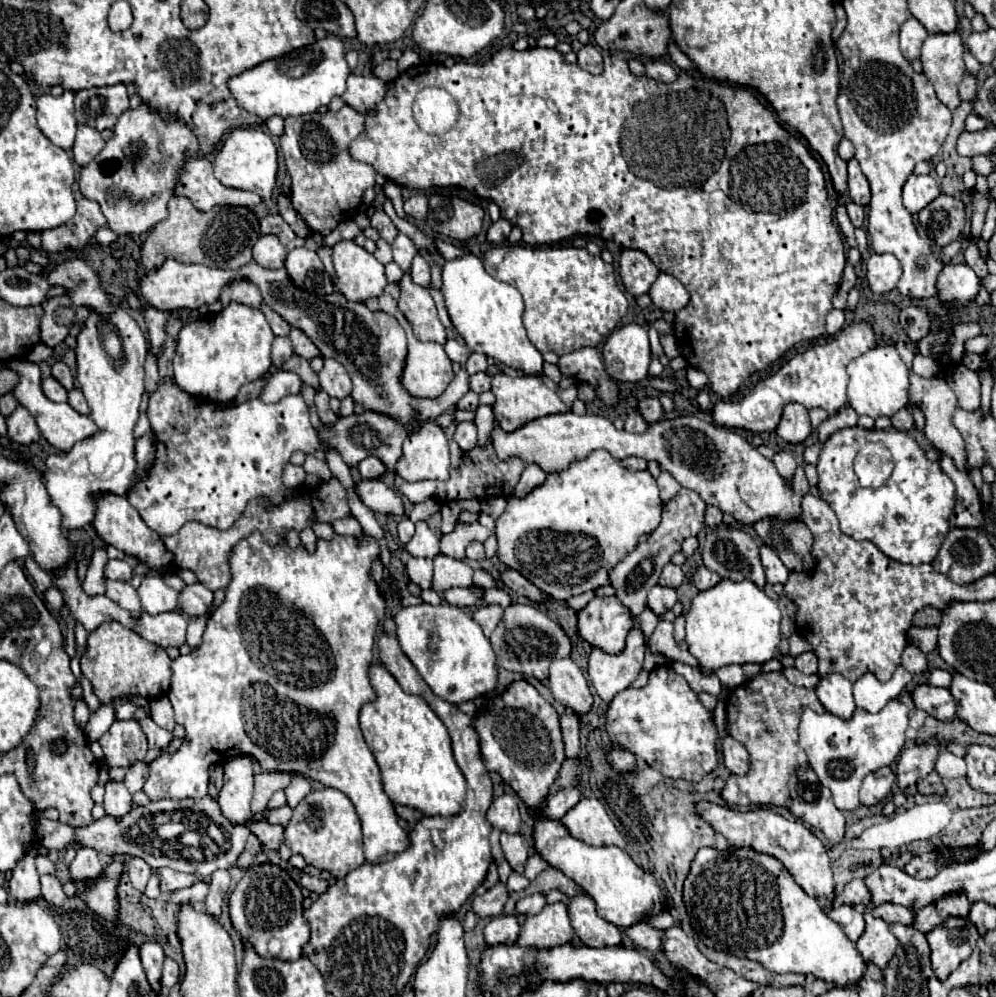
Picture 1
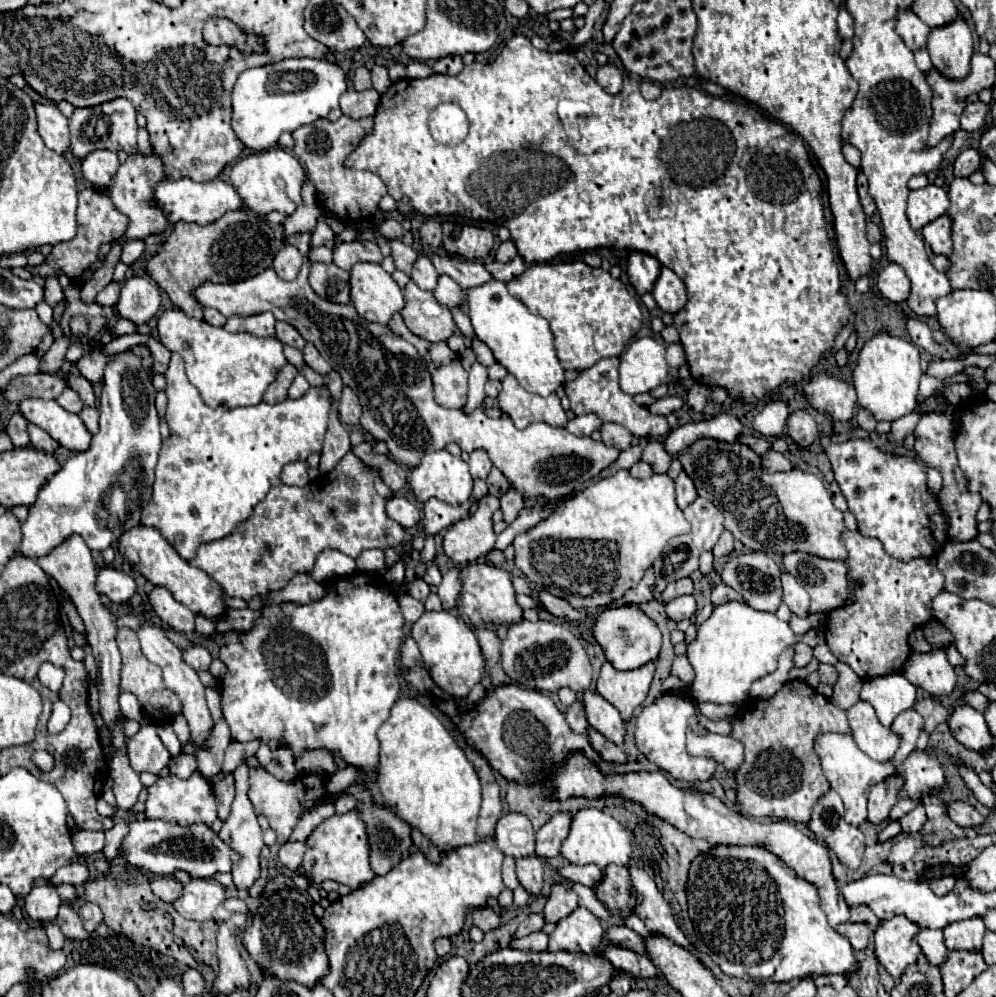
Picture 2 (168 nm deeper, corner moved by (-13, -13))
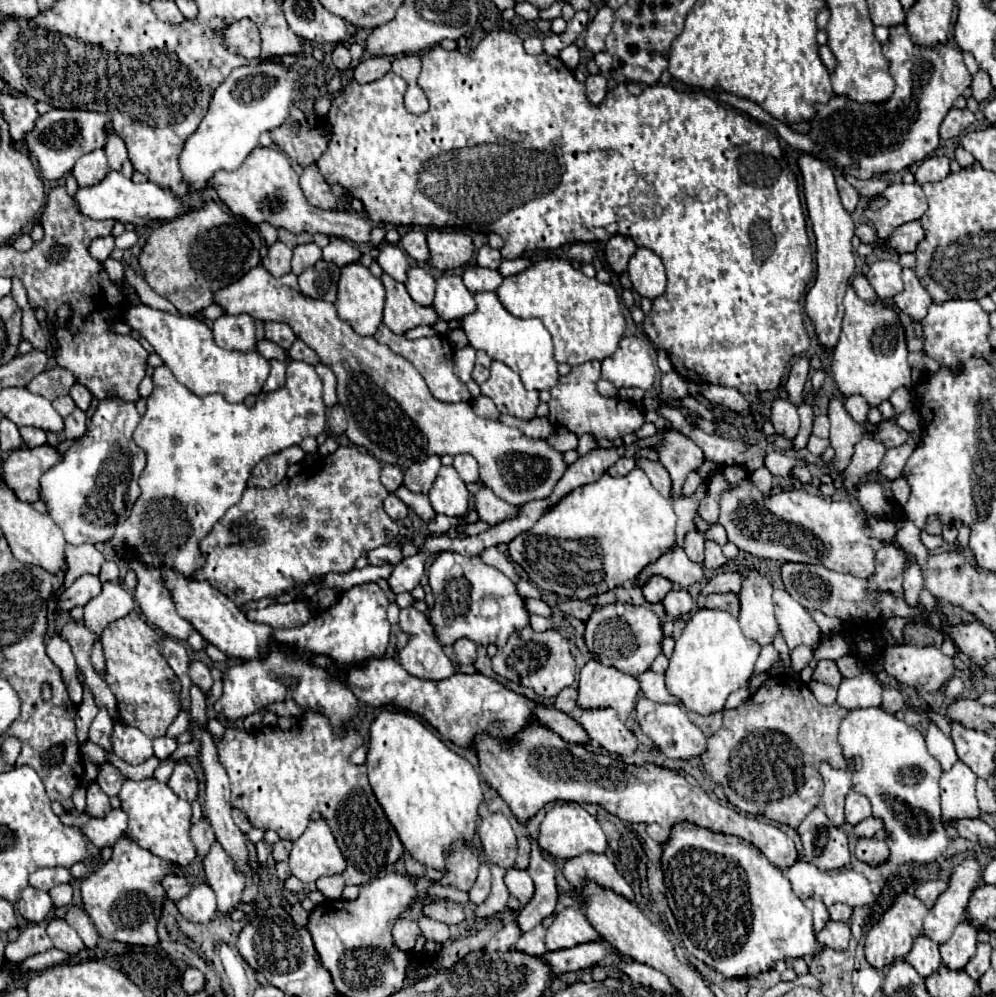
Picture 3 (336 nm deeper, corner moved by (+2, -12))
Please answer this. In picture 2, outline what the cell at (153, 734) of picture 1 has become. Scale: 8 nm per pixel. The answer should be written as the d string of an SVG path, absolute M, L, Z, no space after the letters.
M179 752L177 756L171 756L167 768L171 774L175 774L179 778L187 778L187 776L191 776L191 772L197 770L197 764L195 764L195 758L191 754Z

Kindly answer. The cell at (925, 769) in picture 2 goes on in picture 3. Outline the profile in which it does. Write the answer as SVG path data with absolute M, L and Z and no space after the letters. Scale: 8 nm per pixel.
M870 707L848 713L840 723L838 743L844 759L858 757L862 761L858 773L852 775L852 789L866 795L872 803L872 817L884 821L890 861L894 865L928 865L942 857L950 843L940 811L938 779L942 767L926 751L924 735L906 721L896 719L892 713Z

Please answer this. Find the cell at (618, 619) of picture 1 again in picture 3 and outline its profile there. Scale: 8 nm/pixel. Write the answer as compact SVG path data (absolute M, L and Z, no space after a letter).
M628 603L596 607L596 611L586 621L584 637L586 637L588 651L596 661L634 677L650 669L652 661L662 653L662 639L664 639L662 623L658 615L646 607L636 607Z

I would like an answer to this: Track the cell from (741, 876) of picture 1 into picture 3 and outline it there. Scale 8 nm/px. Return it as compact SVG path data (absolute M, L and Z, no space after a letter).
M682 821L670 829L670 837L662 845L660 861L664 861L668 905L678 921L684 947L724 977L752 977L768 971L774 961L812 957L820 951L820 943L816 943L812 931L810 909L794 895L782 871L774 867L750 841Z

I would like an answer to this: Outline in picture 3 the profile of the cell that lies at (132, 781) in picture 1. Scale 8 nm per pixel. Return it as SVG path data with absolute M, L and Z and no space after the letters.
M94 781L88 785L86 789L86 795L88 795L88 815L90 817L96 817L96 815L106 815L110 811L110 801L108 801L108 795L100 789L100 785Z

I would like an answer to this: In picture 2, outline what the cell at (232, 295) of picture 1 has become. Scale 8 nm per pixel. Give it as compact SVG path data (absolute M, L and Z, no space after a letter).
M253 314L253 316L231 316L225 324L227 332L255 332L255 336L275 336L275 316L273 314Z

